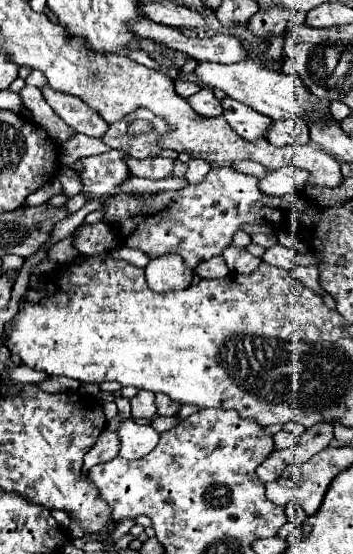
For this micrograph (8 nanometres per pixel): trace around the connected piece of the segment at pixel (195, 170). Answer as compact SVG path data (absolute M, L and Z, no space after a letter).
M191 159L191 161L189 161L189 169L187 169L187 173L185 173L185 179L187 179L189 183L199 183L199 181L205 179L205 175L209 173L209 169L211 169L209 163L205 163L205 161L201 161L201 159Z

